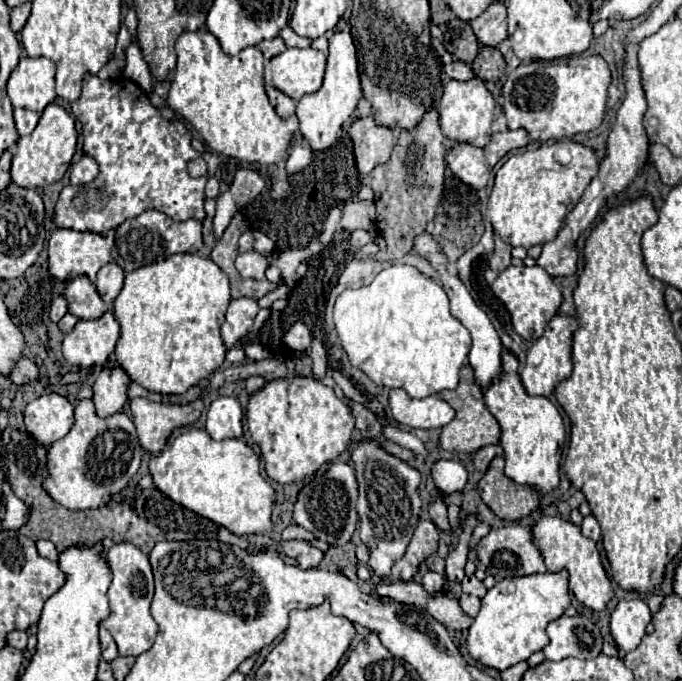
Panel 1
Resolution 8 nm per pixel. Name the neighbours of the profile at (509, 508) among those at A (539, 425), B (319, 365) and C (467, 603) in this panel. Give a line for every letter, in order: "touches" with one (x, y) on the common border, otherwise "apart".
A: touches (515, 481)
B: apart
C: apart

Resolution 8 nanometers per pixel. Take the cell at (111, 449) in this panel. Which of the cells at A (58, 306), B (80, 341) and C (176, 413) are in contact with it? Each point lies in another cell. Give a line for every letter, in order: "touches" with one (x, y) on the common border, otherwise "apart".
A: apart
B: apart
C: touches (136, 434)

